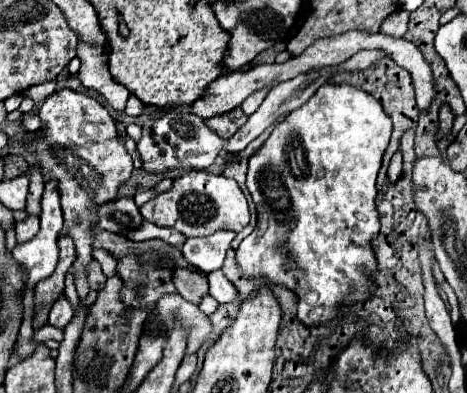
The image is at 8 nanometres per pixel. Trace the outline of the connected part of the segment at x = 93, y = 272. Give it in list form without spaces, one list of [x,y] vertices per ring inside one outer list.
[[[91,261],[91,263],[87,265],[87,281],[89,281],[89,287],[91,287],[93,291],[99,291],[99,289],[103,289],[103,285],[105,285],[107,277],[103,275],[103,271],[101,271],[101,265],[99,265],[97,261]]]

